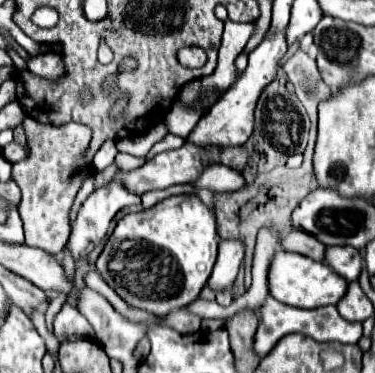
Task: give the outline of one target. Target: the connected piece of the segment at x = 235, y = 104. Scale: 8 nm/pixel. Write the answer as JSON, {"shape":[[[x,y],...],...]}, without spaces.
{"shape":[[[277,33],[271,41],[261,41],[261,45],[249,53],[249,65],[245,69],[245,73],[241,77],[237,77],[237,81],[225,91],[225,99],[221,97],[211,111],[207,111],[199,125],[189,133],[187,141],[195,143],[195,145],[221,145],[221,147],[229,147],[229,145],[243,145],[249,135],[253,133],[253,111],[257,105],[259,95],[263,93],[263,89],[275,79],[277,75],[277,67],[283,59],[287,51],[287,43],[283,41],[283,33]]]}

